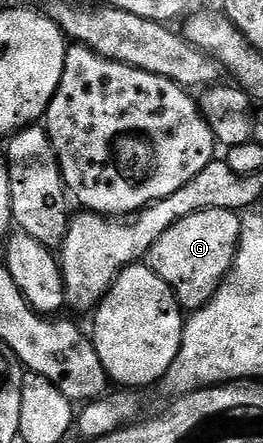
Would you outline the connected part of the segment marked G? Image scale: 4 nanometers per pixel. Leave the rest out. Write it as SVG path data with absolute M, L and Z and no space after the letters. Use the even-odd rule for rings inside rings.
M202 210L174 222L174 226L154 242L146 263L170 286L181 309L195 310L214 298L218 286L232 269L240 241L240 222L241 217L230 210Z

